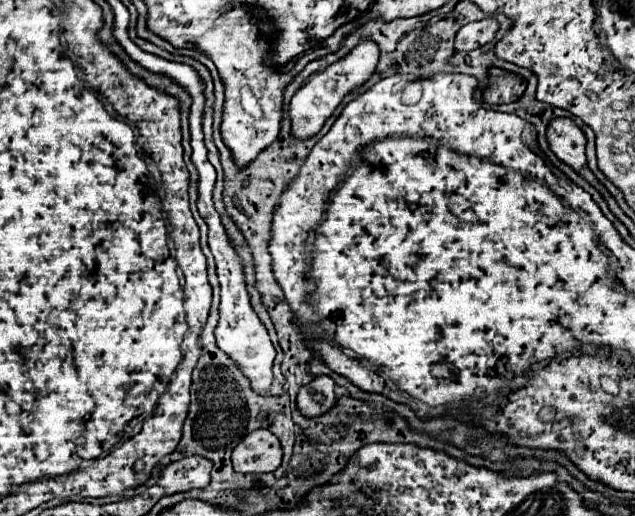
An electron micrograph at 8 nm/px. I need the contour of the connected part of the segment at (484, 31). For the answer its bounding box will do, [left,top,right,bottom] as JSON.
[456,18,500,52]

